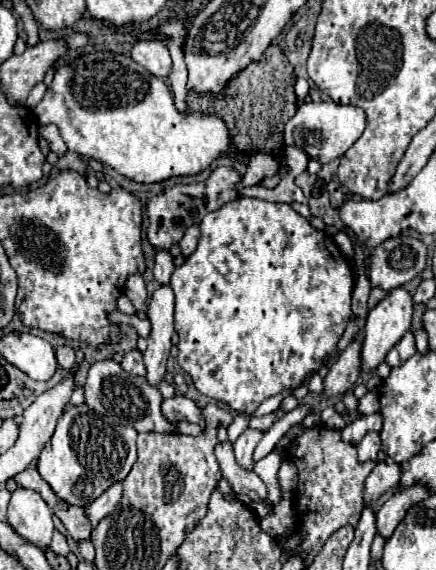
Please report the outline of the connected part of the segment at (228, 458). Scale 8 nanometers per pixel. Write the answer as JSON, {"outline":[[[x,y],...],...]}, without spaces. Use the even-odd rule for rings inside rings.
{"outline":[[[228,439],[222,441],[222,443],[218,443],[216,449],[214,449],[214,453],[216,453],[216,459],[220,463],[222,477],[230,483],[230,487],[238,495],[244,493],[252,501],[264,501],[266,499],[266,485],[262,483],[262,479],[254,471],[242,469],[236,463],[236,457],[234,457],[234,451],[232,451],[232,443]]]}

